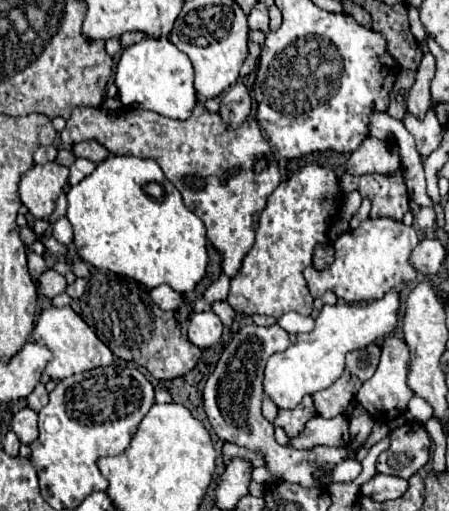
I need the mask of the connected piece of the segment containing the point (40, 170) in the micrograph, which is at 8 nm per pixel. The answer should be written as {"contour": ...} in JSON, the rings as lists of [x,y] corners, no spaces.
{"contour":[[[53,163],[33,165],[19,183],[19,195],[23,205],[35,219],[47,219],[53,209],[55,201],[61,195],[65,183],[69,179],[69,169]]]}

